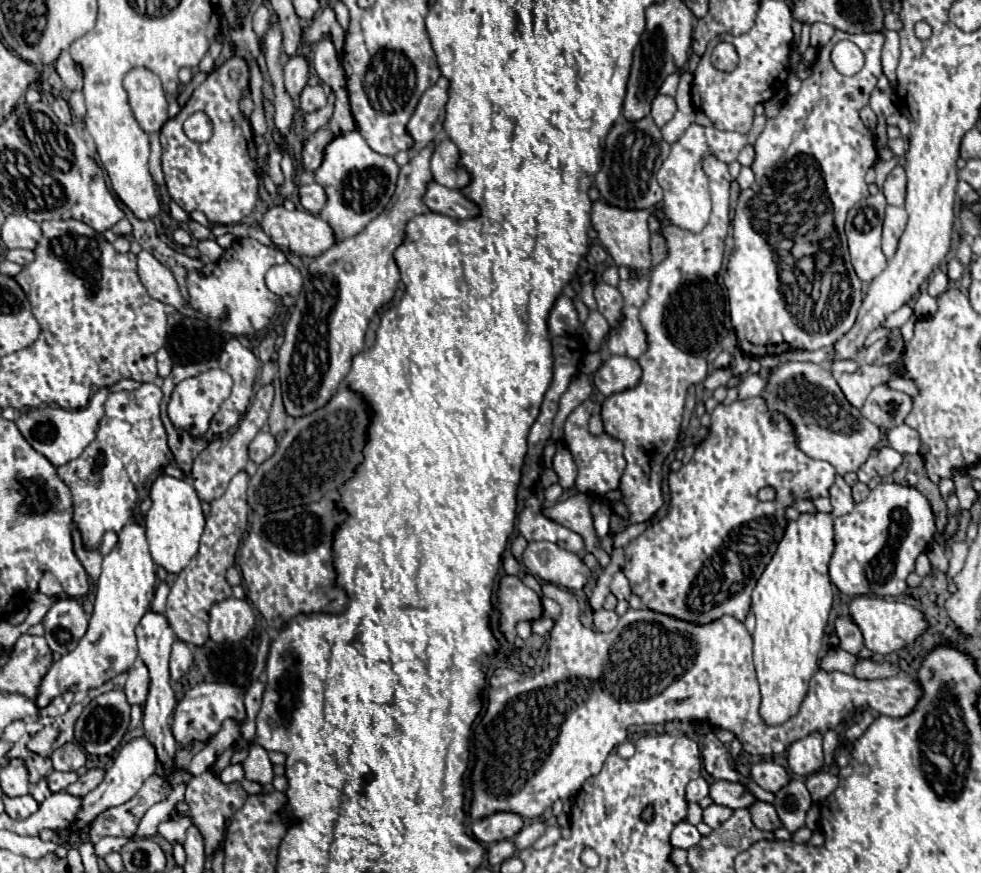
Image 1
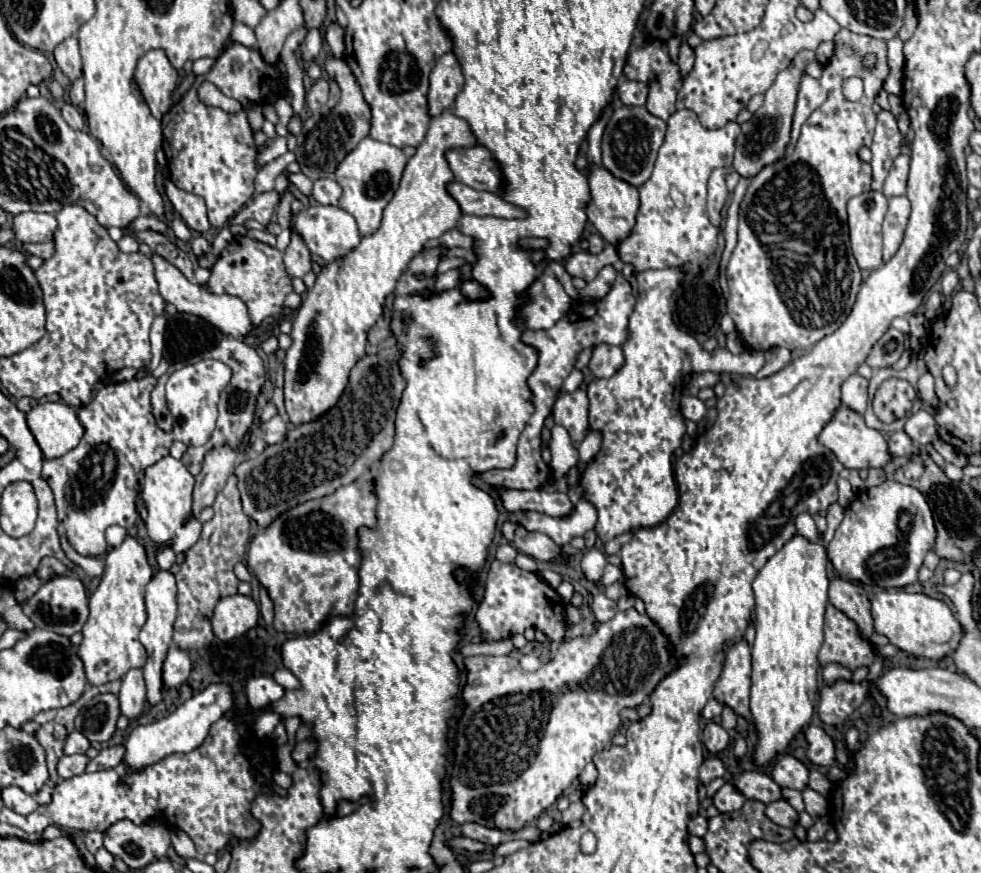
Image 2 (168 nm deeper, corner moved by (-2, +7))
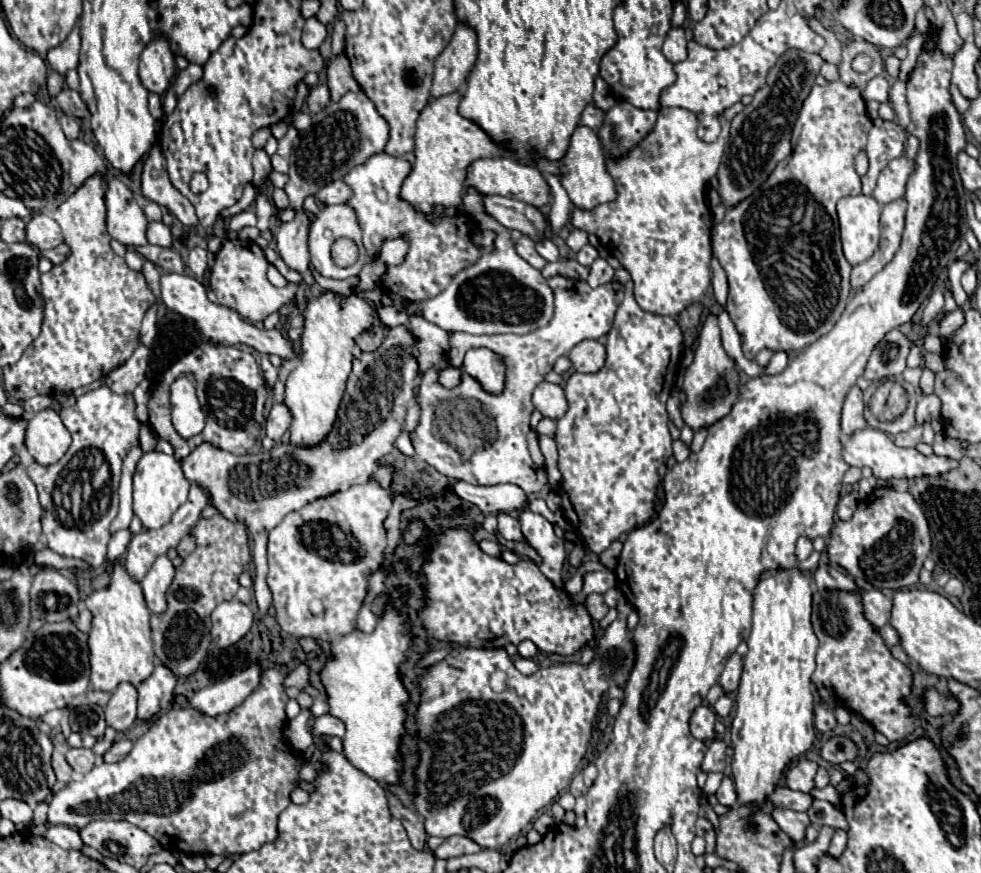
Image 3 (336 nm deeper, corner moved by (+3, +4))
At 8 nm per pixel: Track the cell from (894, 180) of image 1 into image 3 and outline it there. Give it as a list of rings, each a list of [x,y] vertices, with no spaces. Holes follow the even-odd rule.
[[[900,156],[896,160],[892,160],[878,178],[878,184],[874,188],[874,198],[880,204],[888,204],[892,200],[898,200],[904,196],[904,188],[906,188],[906,180],[912,172],[912,160],[906,156]]]

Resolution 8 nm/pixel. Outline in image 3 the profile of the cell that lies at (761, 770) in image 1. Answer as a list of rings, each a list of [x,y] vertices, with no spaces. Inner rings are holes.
[[[798,758],[794,760],[784,774],[784,782],[790,790],[800,790],[800,792],[810,792],[814,788],[814,774],[816,774],[816,764],[806,760],[806,758]]]

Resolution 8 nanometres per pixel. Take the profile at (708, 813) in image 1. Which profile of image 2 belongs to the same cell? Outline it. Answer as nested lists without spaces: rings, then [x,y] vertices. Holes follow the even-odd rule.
[[[725,783],[713,797],[713,803],[719,809],[719,813],[737,811],[737,809],[741,809],[741,805],[745,801],[747,801],[747,797],[743,793],[737,793],[737,787],[731,783]]]

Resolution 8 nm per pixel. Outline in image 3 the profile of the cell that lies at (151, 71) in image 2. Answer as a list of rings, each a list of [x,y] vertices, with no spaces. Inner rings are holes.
[[[164,38],[152,40],[140,54],[140,80],[148,92],[164,96],[176,74],[174,54]]]

